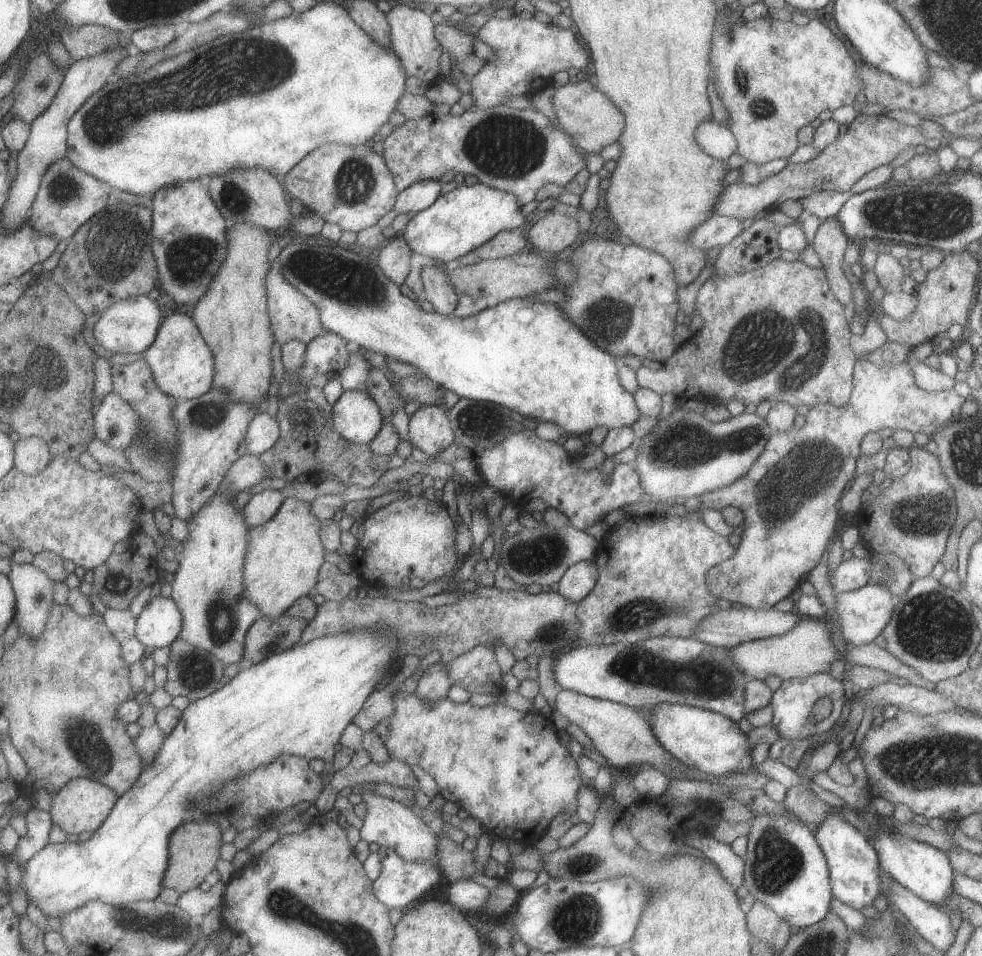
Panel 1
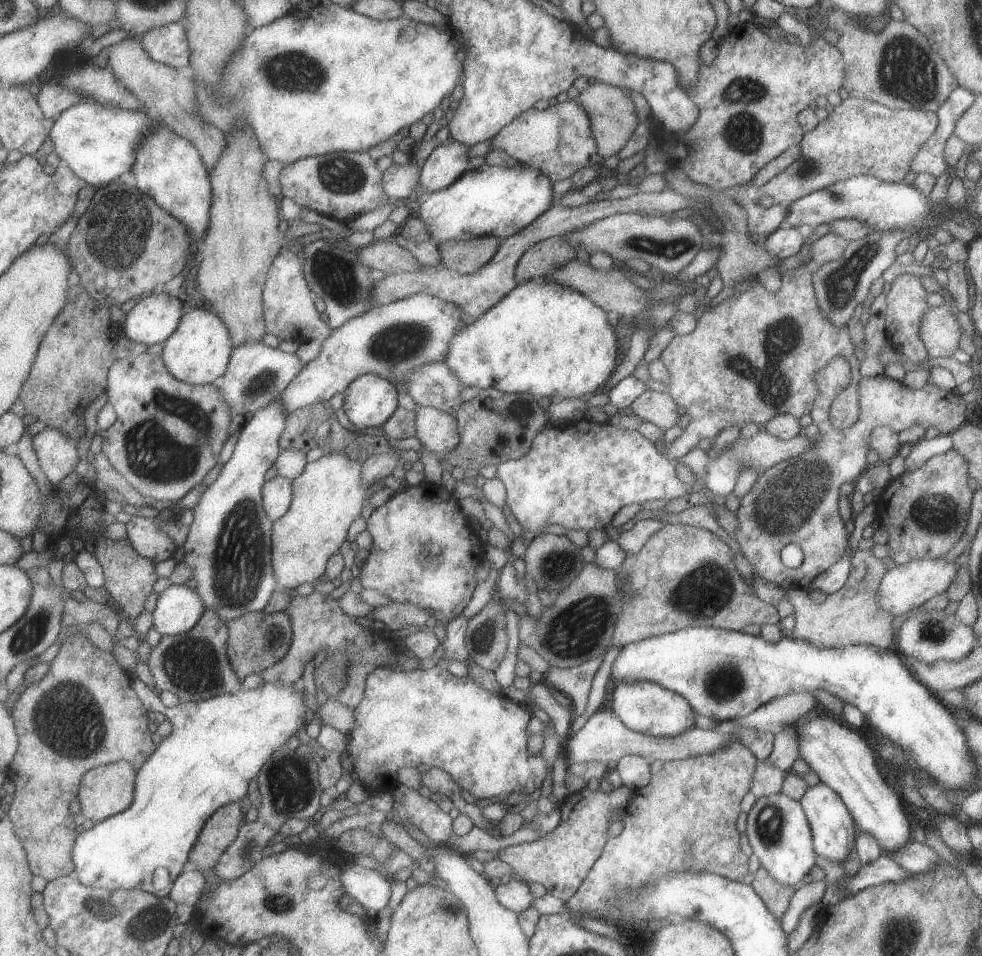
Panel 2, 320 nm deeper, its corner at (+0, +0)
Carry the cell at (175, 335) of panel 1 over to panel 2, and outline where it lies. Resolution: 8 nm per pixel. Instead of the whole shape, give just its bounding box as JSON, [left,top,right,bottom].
[162,303,231,386]

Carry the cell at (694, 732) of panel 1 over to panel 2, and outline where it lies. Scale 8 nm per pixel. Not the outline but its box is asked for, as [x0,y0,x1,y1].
[610,682,695,737]

